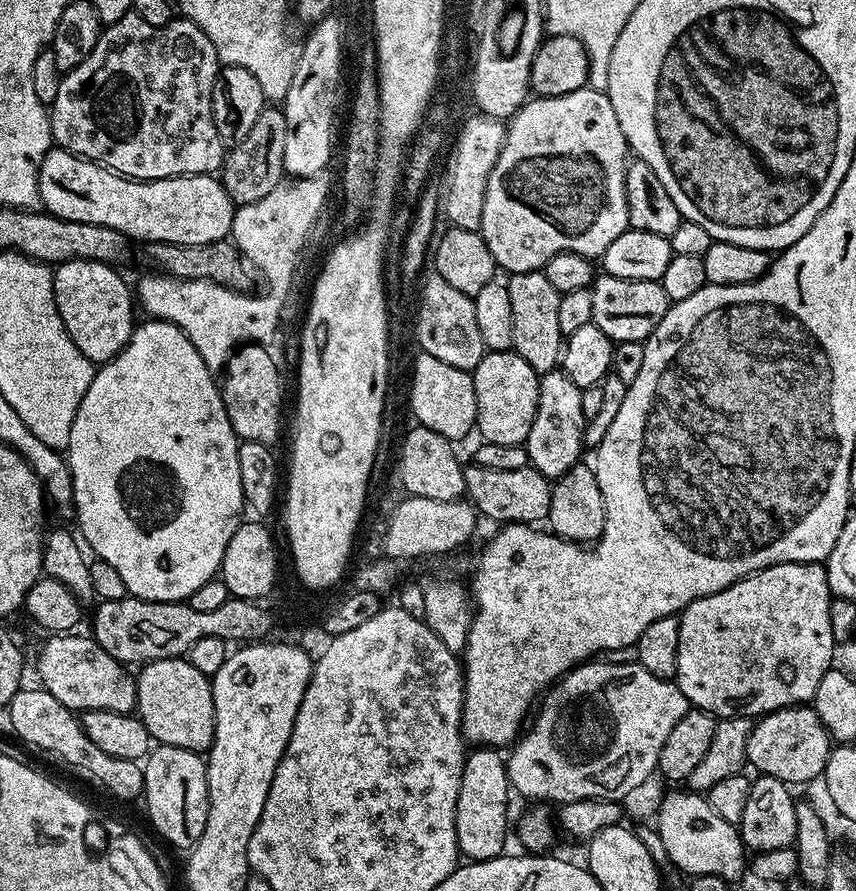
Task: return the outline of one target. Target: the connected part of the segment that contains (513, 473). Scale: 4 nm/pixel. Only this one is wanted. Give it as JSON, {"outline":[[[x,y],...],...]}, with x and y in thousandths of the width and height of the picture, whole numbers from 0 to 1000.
{"outline":[[[562,523],[553,524],[553,530],[548,529],[544,534],[544,552],[549,558],[550,565],[554,567],[554,570],[562,580],[571,579],[575,584],[584,584],[589,588],[616,588],[618,590],[625,589],[627,586],[625,584],[634,585],[639,580],[643,568],[645,567],[645,543],[643,542],[641,535],[636,534],[626,525],[620,523],[616,525],[600,525],[600,526],[575,526]]]}

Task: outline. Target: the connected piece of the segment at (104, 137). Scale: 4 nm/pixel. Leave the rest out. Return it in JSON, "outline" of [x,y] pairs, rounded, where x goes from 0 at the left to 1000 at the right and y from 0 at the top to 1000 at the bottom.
{"outline":[[[158,16],[145,18],[136,27],[125,28],[118,35],[117,45],[110,52],[106,61],[71,89],[70,100],[58,121],[61,156],[69,165],[155,202],[200,202],[202,198],[251,194],[264,178],[264,163],[257,155],[257,148],[252,145],[252,134],[248,131],[248,102],[252,95],[252,86],[257,84],[258,75],[259,68],[257,62],[252,59],[250,47],[245,47],[243,39],[223,22],[206,20],[200,27],[186,31],[175,29],[175,25],[161,20]]]}

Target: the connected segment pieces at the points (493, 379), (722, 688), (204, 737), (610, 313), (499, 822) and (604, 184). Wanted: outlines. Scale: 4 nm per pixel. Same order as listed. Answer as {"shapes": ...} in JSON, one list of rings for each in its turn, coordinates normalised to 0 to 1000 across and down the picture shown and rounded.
{"shapes":[[[[570,393],[550,419],[550,423],[556,434],[556,475],[558,485],[565,488],[564,493],[571,498],[611,499],[621,480],[621,471],[626,468],[626,456],[631,448],[629,419],[600,393],[592,395]]],[[[961,632],[947,633],[905,633],[893,637],[889,642],[880,642],[876,646],[857,653],[848,662],[835,664],[828,669],[815,671],[806,676],[798,687],[793,688],[794,710],[792,712],[792,747],[790,749],[789,767],[794,769],[797,779],[804,785],[805,791],[821,797],[836,806],[867,804],[870,806],[887,806],[900,799],[908,799],[915,795],[928,795],[943,791],[952,783],[957,767],[966,756],[971,747],[971,732],[979,722],[971,710],[971,682],[974,669],[968,663],[968,642]]],[[[217,738],[176,741],[161,754],[161,802],[179,832],[242,845],[252,827],[248,764]]],[[[706,305],[693,313],[689,327],[692,360],[720,386],[755,382],[783,345],[780,331],[766,314],[724,313]]],[[[565,837],[546,850],[542,854],[542,869],[537,899],[533,906],[535,912],[535,933],[537,935],[537,949],[541,960],[548,966],[575,965],[579,961],[590,960],[589,946],[593,943],[593,889],[596,890],[596,874],[593,859],[590,850],[583,848],[581,841]]],[[[683,97],[662,103],[660,108],[637,108],[634,110],[621,110],[616,113],[597,131],[596,138],[591,144],[589,160],[585,165],[583,175],[579,176],[579,184],[570,198],[570,208],[565,211],[565,230],[561,241],[561,255],[558,257],[564,265],[572,285],[579,291],[581,297],[589,301],[593,308],[606,308],[609,305],[625,305],[634,302],[643,290],[647,290],[654,283],[669,283],[676,287],[688,290],[704,288],[706,282],[729,260],[735,259],[736,248],[734,246],[734,224],[736,217],[729,211],[729,200],[731,196],[731,181],[736,174],[734,156],[727,150],[727,141],[722,135],[722,128],[717,128],[717,119],[713,114],[709,102],[701,103],[693,97]]]]}

